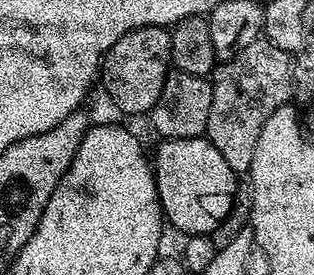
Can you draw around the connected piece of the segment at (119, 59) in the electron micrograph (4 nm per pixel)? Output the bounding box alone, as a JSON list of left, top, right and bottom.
[100,26,171,116]

